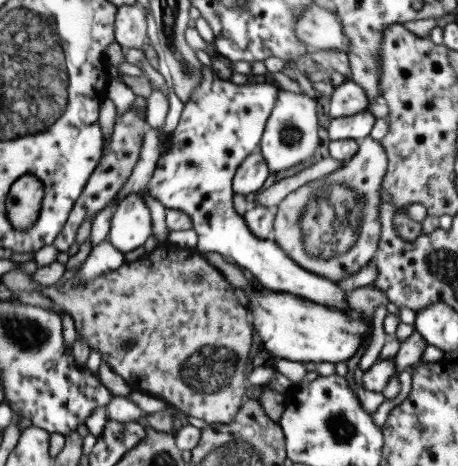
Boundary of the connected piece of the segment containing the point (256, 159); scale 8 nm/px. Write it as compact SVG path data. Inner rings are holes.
M258 149L248 155L236 169L232 183L233 191L244 196L250 192L258 192L270 174L268 163L262 151Z

